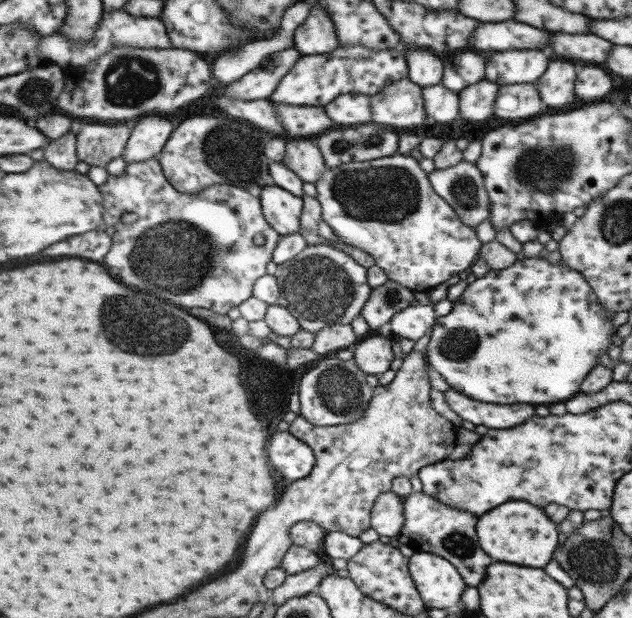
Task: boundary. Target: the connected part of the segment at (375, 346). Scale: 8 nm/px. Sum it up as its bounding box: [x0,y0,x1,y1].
[354,333,397,376]

